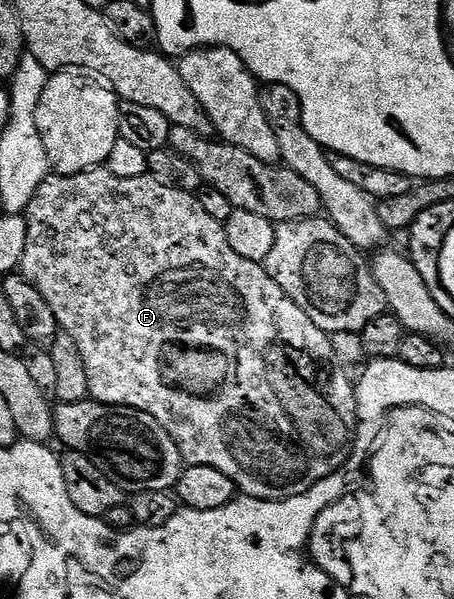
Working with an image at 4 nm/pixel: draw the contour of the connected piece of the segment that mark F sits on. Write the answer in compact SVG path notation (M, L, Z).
M107 169L83 171L77 175L53 174L45 179L38 193L34 193L26 218L28 236L19 274L46 297L46 305L54 309L61 332L74 337L88 370L89 396L97 403L145 411L168 430L170 437L177 439L185 464L226 473L245 496L253 499L299 500L300 495L307 496L313 487L333 478L348 462L356 441L356 389L353 380L348 380L347 373L336 364L336 351L328 340L331 339L329 332L318 329L318 325L310 321L299 305L272 280L267 266L246 261L246 257L234 253L224 223L215 220L193 192L167 187L151 177L119 179Z

